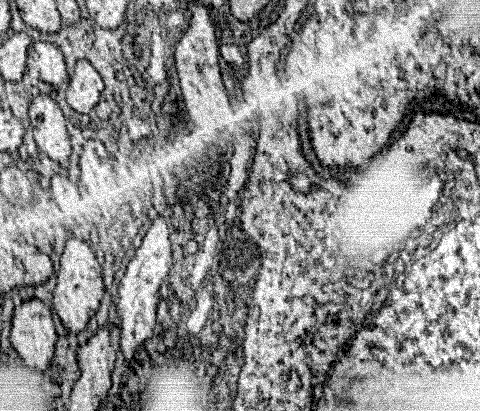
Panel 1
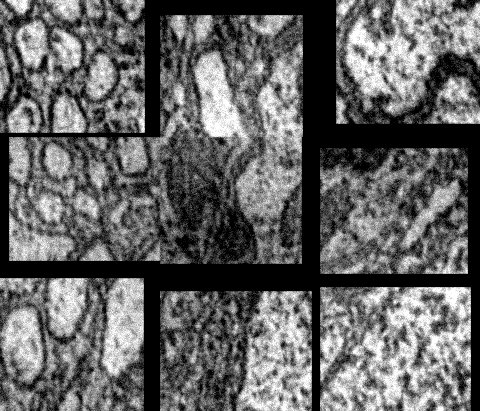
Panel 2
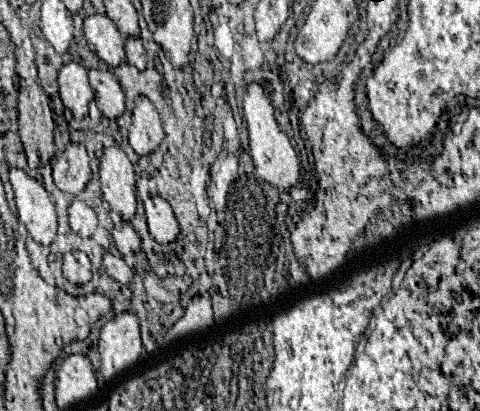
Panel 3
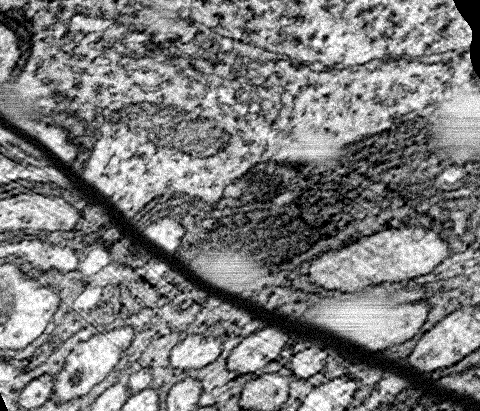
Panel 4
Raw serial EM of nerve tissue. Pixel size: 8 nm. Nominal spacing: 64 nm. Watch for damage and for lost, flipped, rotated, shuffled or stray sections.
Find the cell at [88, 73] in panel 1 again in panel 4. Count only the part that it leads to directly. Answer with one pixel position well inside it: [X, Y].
[194, 351]

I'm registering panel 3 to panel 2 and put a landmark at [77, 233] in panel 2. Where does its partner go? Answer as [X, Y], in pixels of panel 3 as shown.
[105, 291]

